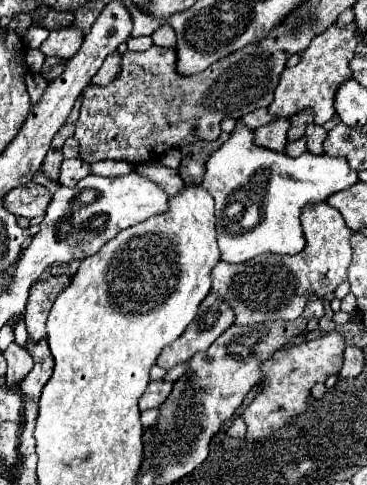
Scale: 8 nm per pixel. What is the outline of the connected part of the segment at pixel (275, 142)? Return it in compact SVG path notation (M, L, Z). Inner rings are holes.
M275 119L273 123L255 129L255 143L259 147L281 153L283 147L287 145L287 129L289 129L289 119Z

